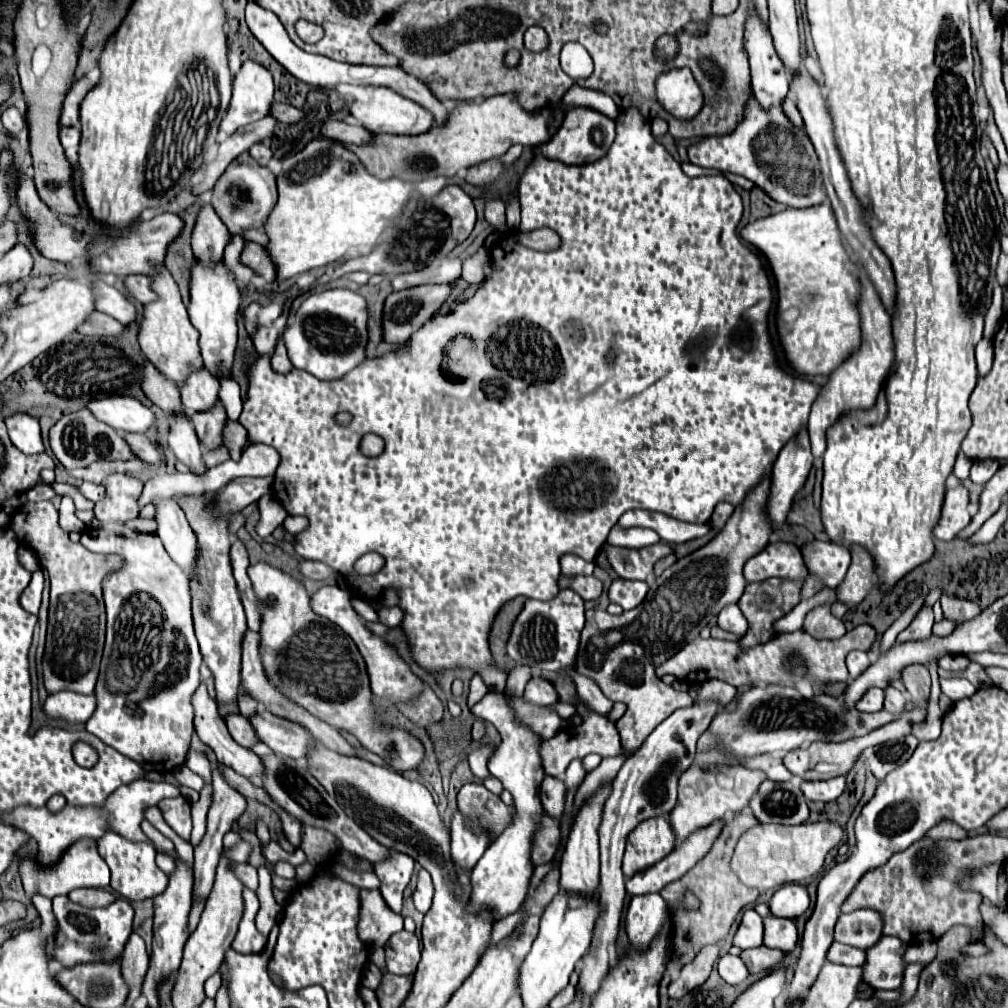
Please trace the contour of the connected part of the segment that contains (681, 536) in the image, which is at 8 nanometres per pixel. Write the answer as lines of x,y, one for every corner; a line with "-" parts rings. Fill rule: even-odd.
648,510
626,512
618,520
618,526
620,528
634,528
634,526
650,528
650,530
658,532
658,536
668,544
682,544
682,542
688,542
692,538
700,538
700,536
704,536
710,531
708,523
685,522
670,518
670,516
660,514
660,512
648,512

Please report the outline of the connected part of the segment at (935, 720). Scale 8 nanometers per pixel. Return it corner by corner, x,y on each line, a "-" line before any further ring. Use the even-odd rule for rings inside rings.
933,658
932,662
928,664
932,685
928,708
926,708
926,710
928,710
928,712
926,712
926,718
924,718
924,722
920,722
920,724
912,724
912,734
914,734
918,740
934,740
934,738
938,738
938,734
940,734
942,710
940,710
940,706
938,706
938,696
941,695
941,688
937,662
938,659

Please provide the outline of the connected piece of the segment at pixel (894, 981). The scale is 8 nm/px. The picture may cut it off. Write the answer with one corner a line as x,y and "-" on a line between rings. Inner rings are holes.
882,936
874,948
866,950
862,980
874,990
898,990
904,974
904,950
908,946
892,936

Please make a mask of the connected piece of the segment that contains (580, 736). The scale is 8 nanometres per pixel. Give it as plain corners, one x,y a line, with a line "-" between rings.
578,702
578,714
584,718
582,726
578,728
564,728
560,730
552,740
546,740
546,744
542,744
542,766
546,768
546,774
550,776
556,776
556,778
562,778
564,776
564,770
566,766
574,760
574,758
584,758
586,754
594,752
594,754
600,754
602,758
608,758
608,756
622,756
622,744
620,744
620,734
614,726
612,720
604,718
604,716
598,716
596,712
588,710
582,702

